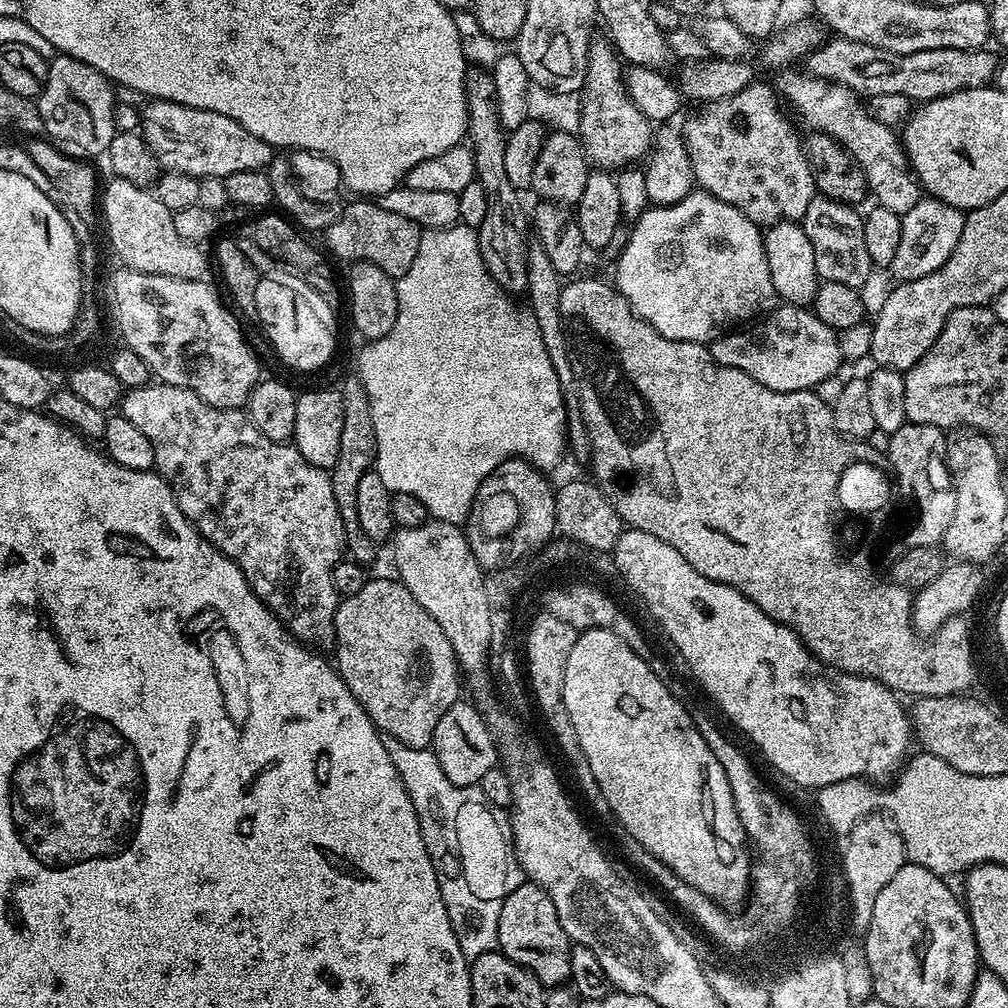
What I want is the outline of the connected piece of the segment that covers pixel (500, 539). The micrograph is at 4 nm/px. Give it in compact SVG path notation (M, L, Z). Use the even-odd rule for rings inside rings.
M513 458L502 462L482 482L466 521L466 535L474 558L485 570L505 569L515 565L515 560L524 560L531 552L539 553L549 540L557 535L556 493L554 484L547 480L545 473L536 465L523 458Z

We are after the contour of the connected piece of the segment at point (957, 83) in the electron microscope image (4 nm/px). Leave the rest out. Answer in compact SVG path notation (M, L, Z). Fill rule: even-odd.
M828 38L814 52L806 57L807 71L813 76L832 80L848 87L861 98L871 98L878 94L902 94L910 102L927 102L941 100L955 92L967 88L985 87L995 77L998 56L988 52L987 47L971 48L970 50L922 50L918 54L894 54L869 44L859 44L843 38Z

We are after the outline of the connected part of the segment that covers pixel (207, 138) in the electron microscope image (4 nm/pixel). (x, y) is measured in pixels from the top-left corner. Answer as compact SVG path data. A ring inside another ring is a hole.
M155 98L145 104L148 105L143 105L140 113L139 131L158 158L161 169L197 178L223 178L238 174L238 170L258 172L267 169L274 159L271 144L262 142L262 138L254 138L250 130L238 126L238 122L226 118L226 114Z

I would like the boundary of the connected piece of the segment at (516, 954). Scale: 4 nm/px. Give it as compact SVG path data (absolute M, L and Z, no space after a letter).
M523 882L516 889L509 891L502 902L502 914L498 916L498 948L506 958L510 958L518 966L530 970L538 982L542 982L545 989L551 990L569 983L570 954L572 944L568 939L566 930L562 930L562 922L558 922L558 910L554 910L554 902L546 890L536 884Z

